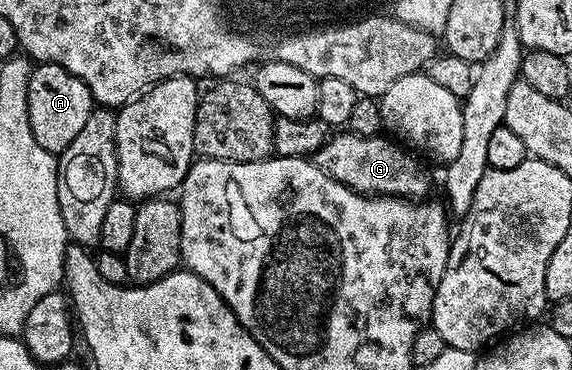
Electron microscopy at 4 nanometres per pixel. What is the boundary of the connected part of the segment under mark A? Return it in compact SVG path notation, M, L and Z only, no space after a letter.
M38 63L30 72L28 81L28 121L32 125L32 137L36 137L40 149L48 149L61 153L72 145L76 133L84 129L84 121L88 121L96 104L88 85L80 81L68 69L55 63Z

